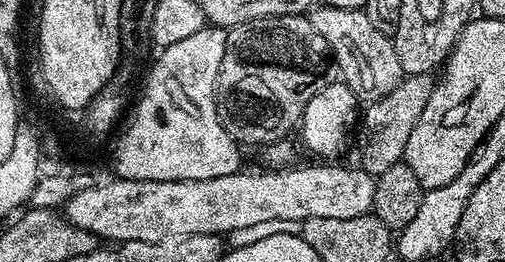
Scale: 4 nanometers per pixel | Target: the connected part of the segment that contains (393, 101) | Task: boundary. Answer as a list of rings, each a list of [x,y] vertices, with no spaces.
[[[411,74],[403,77],[396,88],[388,92],[388,96],[378,98],[365,107],[360,118],[362,151],[358,154],[357,162],[361,169],[377,176],[387,168],[392,168],[392,164],[405,159],[408,136],[412,136],[412,128],[416,128],[416,120],[420,120],[420,112],[424,112],[428,96],[432,96],[435,85],[435,79],[429,74]]]

